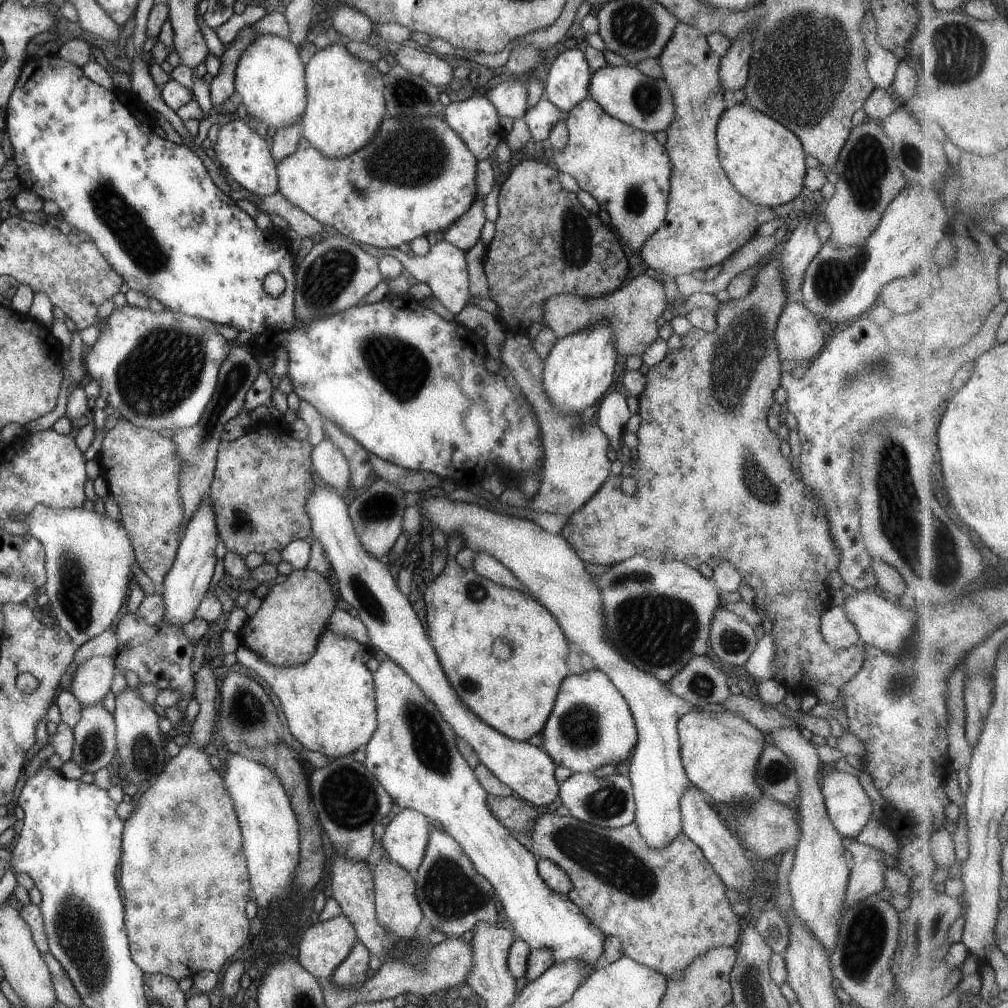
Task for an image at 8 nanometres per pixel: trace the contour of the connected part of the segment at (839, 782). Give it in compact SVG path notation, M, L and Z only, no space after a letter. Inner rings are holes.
M835 769L824 774L821 794L832 825L842 838L857 838L873 807L857 777Z

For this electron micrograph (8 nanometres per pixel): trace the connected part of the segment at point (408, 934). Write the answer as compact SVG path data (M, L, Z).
M376 862L372 867L374 874L375 910L378 922L394 934L398 940L415 938L418 925L422 922L423 914L420 904L416 899L415 878L411 872L406 872L398 864L393 862Z

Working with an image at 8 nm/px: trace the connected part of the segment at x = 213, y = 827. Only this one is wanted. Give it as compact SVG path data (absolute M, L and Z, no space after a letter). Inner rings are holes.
M204 658L202 667L195 674L195 694L194 698L200 706L200 712L193 722L192 732L189 741L185 746L180 748L180 752L174 758L169 758L168 762L157 778L156 782L147 788L146 792L138 800L138 804L128 820L124 821L122 836L122 857L120 860L120 886L124 890L124 900L126 900L126 926L128 928L127 938L131 958L134 963L148 976L152 974L164 974L170 976L172 980L180 982L184 978L194 978L200 972L219 973L223 968L226 960L232 957L240 948L246 944L250 934L250 920L246 915L246 906L250 900L250 882L249 870L247 868L246 858L243 852L243 837L240 822L236 815L234 802L224 786L224 776L221 771L216 770L210 763L210 756L206 754L206 746L210 743L212 735L215 734L216 716L218 712L215 709L215 700L218 696L218 686L216 678L211 669L212 658Z

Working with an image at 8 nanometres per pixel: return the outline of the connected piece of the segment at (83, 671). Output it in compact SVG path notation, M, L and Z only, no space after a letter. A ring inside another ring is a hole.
M107 655L88 658L80 664L80 668L76 668L70 688L82 707L104 702L111 690L114 670L113 658Z

